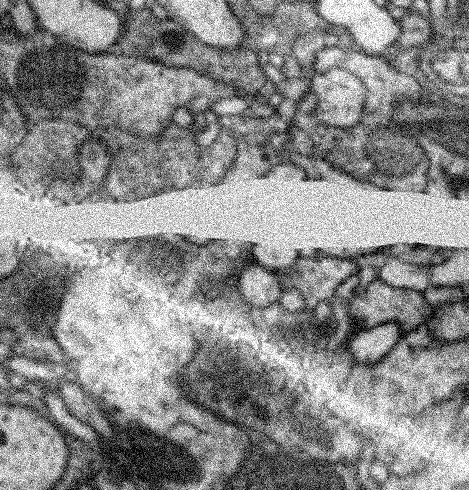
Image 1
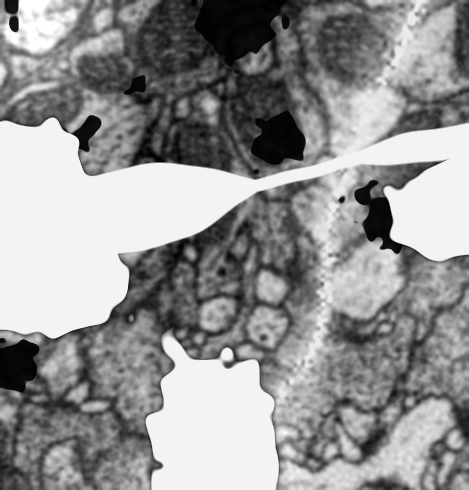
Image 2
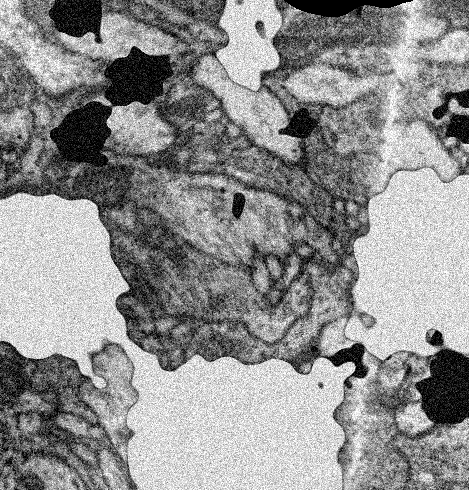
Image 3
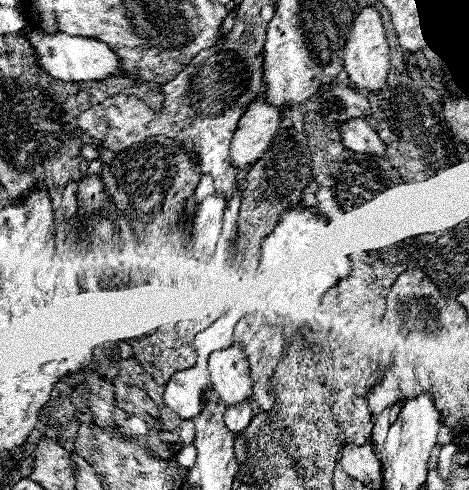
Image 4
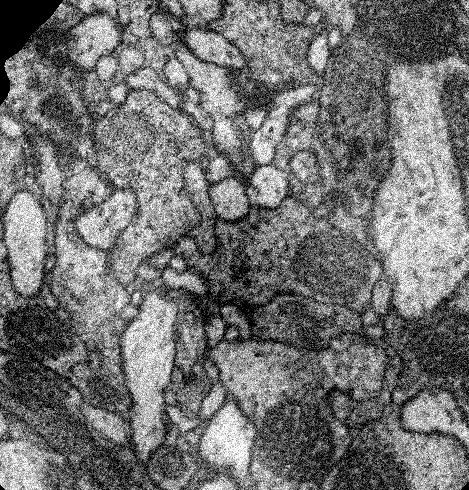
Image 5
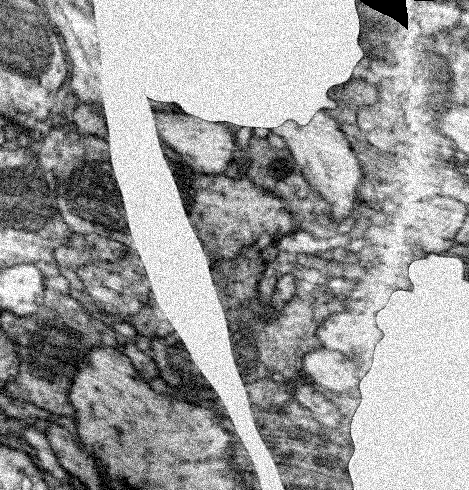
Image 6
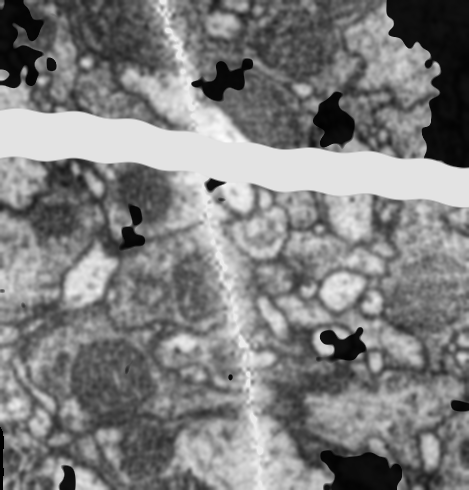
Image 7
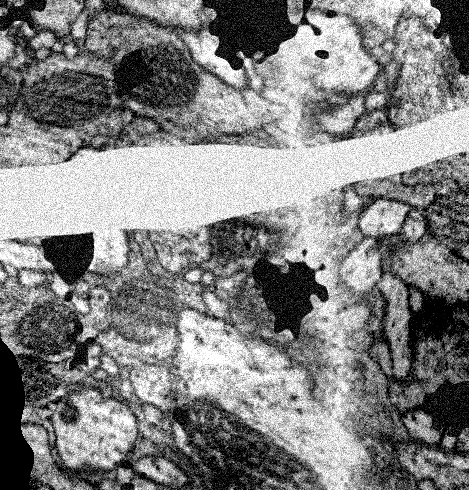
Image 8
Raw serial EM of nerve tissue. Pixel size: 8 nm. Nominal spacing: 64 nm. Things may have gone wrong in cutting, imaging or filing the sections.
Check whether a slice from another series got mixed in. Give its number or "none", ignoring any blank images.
none

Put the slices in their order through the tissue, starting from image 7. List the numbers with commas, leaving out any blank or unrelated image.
7, 2, 4, 8, 5, 6, 1, 3

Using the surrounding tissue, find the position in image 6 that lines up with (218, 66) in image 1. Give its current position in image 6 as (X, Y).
(315, 199)

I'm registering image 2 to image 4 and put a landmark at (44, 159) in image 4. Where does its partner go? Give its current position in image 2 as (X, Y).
(179, 67)

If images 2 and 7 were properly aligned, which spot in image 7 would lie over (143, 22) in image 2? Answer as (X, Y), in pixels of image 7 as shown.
(89, 411)

